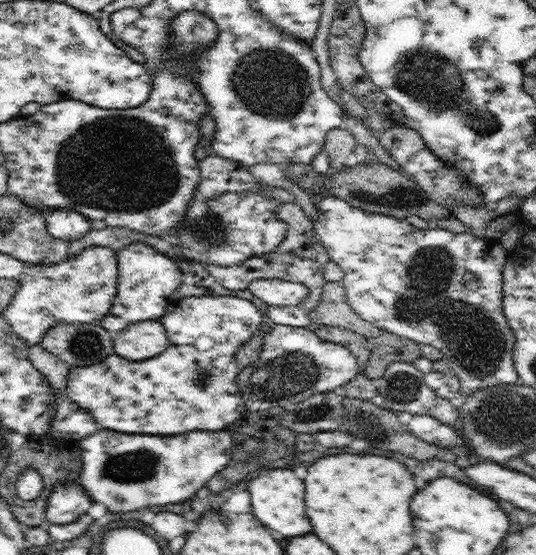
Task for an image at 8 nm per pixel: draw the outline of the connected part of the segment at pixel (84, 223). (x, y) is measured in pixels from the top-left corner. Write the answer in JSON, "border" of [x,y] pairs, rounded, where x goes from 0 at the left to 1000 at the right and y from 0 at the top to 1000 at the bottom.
{"border":[[[95,375],[80,382],[88,416],[112,432],[149,432],[170,416],[172,398],[129,375]]]}

